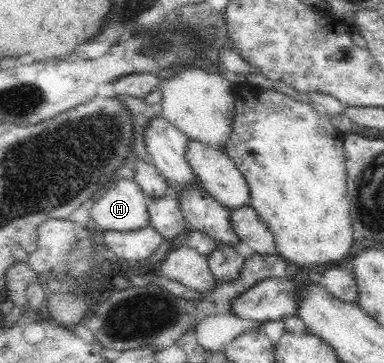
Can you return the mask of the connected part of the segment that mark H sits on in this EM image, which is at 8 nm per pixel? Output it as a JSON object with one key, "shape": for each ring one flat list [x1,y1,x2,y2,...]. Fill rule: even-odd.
{"shape":[[121,177,90,210,90,217,101,229,131,231,149,223,147,196,133,178]]}

